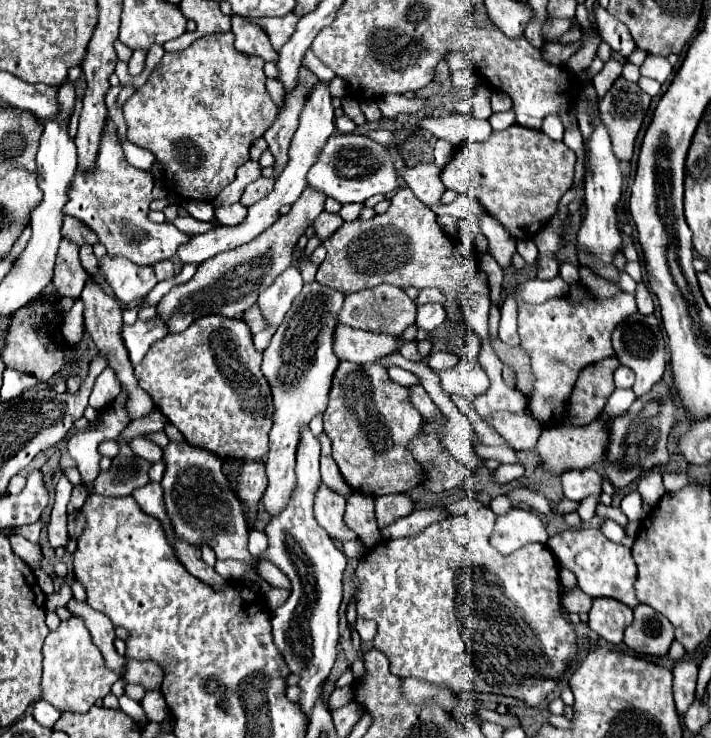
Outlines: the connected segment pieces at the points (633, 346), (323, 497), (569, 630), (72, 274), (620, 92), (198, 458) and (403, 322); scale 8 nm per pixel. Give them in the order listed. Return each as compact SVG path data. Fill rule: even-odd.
M635 313L635 315L627 317L623 323L619 323L619 327L615 327L615 331L613 331L615 355L621 361L621 365L627 365L637 375L635 385L633 385L633 391L637 397L645 395L657 381L661 381L665 367L667 367L667 353L665 353L667 345L665 343L667 343L667 337L661 331L659 319L655 315Z
M321 485L315 495L315 519L331 535L331 539L341 543L357 538L357 535L345 525L343 513L345 513L345 499L327 485Z
M483 507L475 513L469 515L457 515L457 517L447 517L443 521L431 523L425 527L419 535L415 537L403 537L403 539L389 539L381 541L375 547L359 559L357 565L357 579L359 579L359 591L357 591L357 615L365 619L373 619L377 623L377 635L373 639L373 647L383 651L391 663L389 671L397 677L403 675L415 675L417 679L427 679L433 683L443 683L451 691L457 693L467 693L467 691L477 691L477 693L497 693L497 695L509 695L515 699L525 701L527 705L537 705L541 703L557 685L557 681L563 677L567 661L575 657L577 645L575 645L575 631L571 623L563 617L561 613L561 601L559 601L559 565L553 553L549 551L547 545L541 543L531 543L521 549L517 549L511 555L501 555L491 543L491 533L495 527L497 515L489 509Z
M63 239L59 245L59 251L57 251L55 275L53 275L53 283L55 283L55 287L59 287L59 295L61 297L71 297L71 295L79 297L87 279L89 279L89 275L79 261L79 247L75 247L75 243Z
M619 77L599 103L615 155L619 155L621 161L629 161L633 157L635 139L643 125L649 103L651 97L641 91L639 83L631 83L625 77Z
M169 441L169 445L163 449L161 461L165 463L161 487L165 493L167 515L173 523L175 533L197 547L201 543L209 543L217 553L217 559L231 557L251 561L251 555L247 551L249 527L241 515L241 505L235 493L229 489L227 477L221 471L223 459L185 441Z
M385 283L379 287L371 287L371 289L363 289L359 293L347 295L343 303L343 311L339 313L339 321L343 325L363 329L363 331L383 331L391 335L401 335L411 323L415 323L415 313L417 313L417 307L405 295L405 291Z

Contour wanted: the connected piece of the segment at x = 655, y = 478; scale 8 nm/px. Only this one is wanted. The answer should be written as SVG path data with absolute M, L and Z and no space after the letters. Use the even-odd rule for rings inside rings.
M651 469L649 473L645 473L637 485L637 491L641 493L643 501L649 505L659 501L665 495L663 483L661 483L661 469Z

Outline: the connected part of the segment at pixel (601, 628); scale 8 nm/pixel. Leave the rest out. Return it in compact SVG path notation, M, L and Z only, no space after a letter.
M593 599L589 611L589 627L605 641L619 645L625 627L633 621L633 611L615 599Z

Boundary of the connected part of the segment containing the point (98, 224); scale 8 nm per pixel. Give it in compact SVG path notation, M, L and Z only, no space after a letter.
M107 117L101 131L95 167L83 173L77 169L75 179L67 191L69 201L63 207L63 215L71 215L91 227L91 231L95 231L99 237L99 243L105 245L109 257L125 257L137 265L155 265L159 261L171 259L175 255L175 247L185 243L189 235L179 233L175 225L157 225L149 221L152 189L153 175L149 171L135 169L125 161L115 123Z

